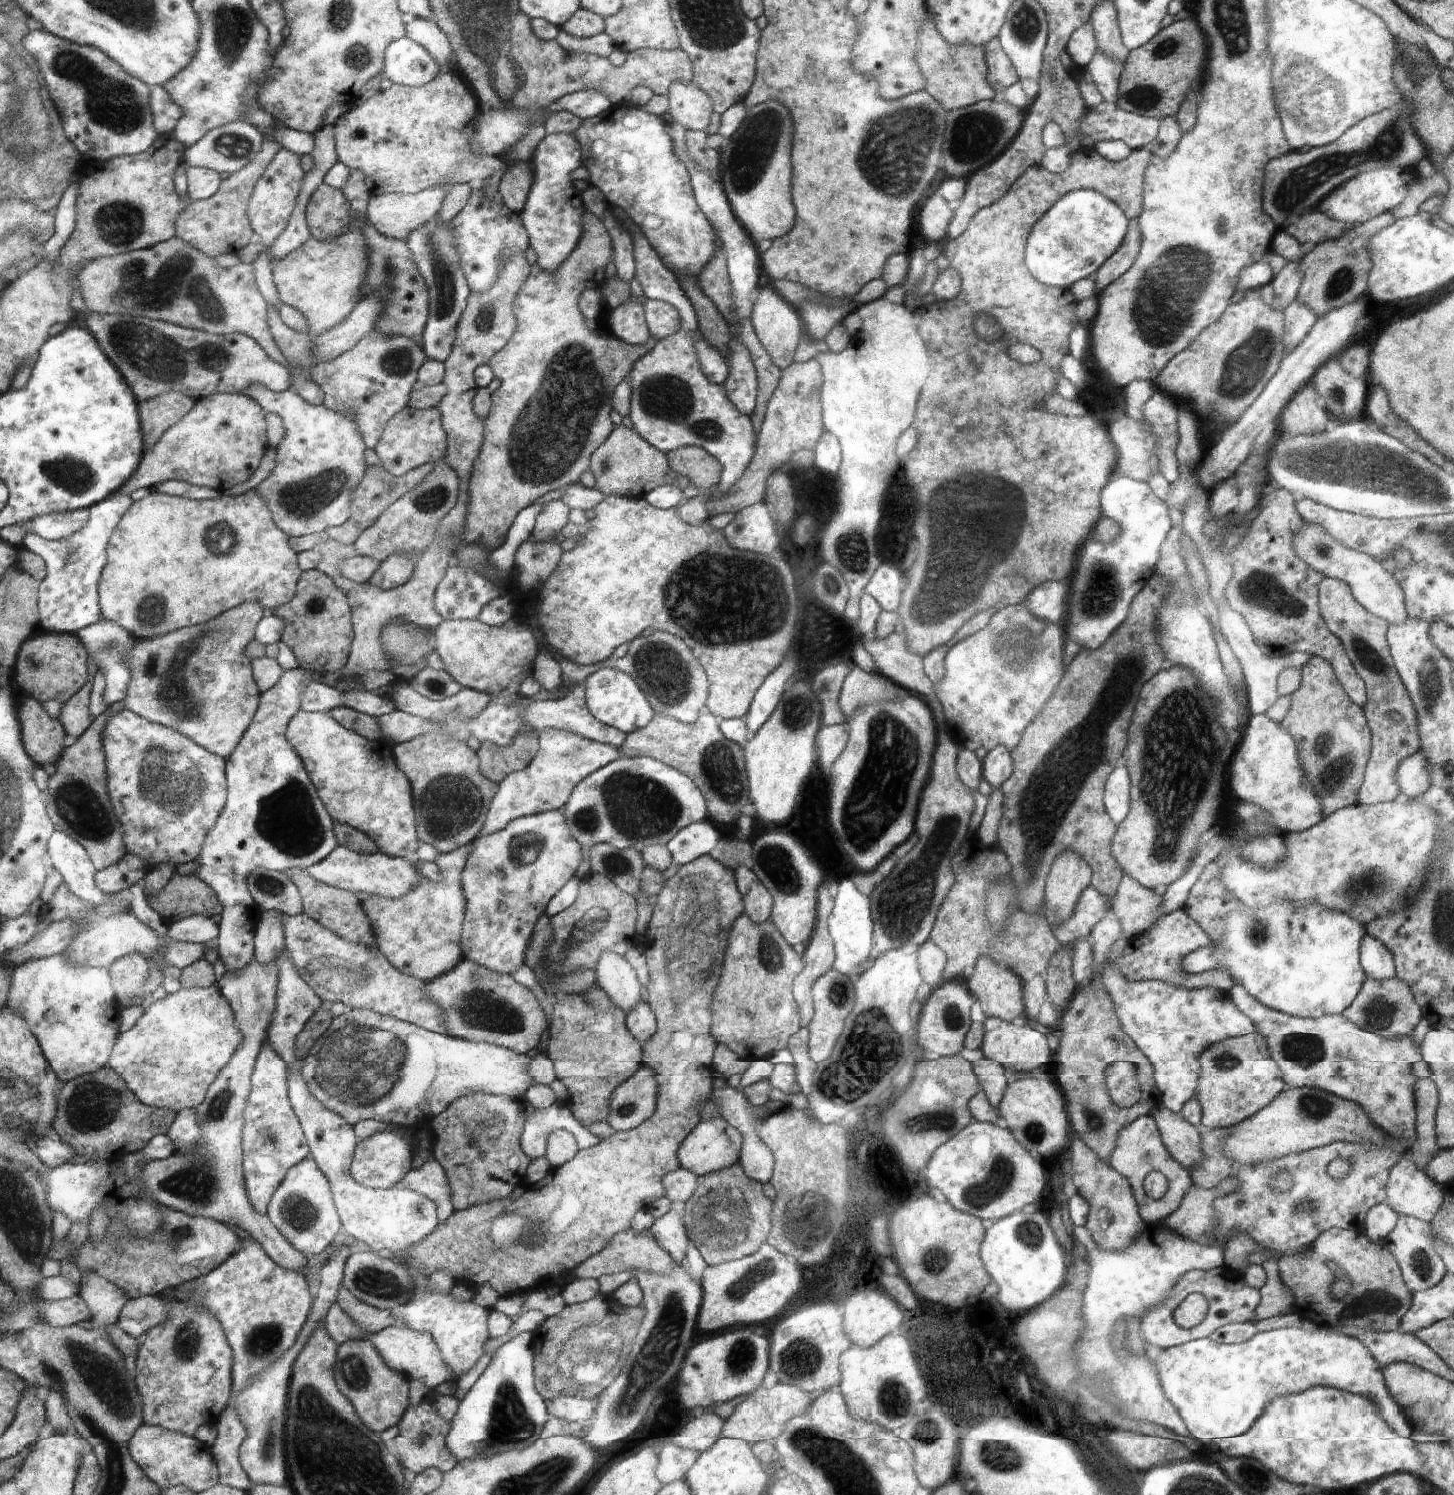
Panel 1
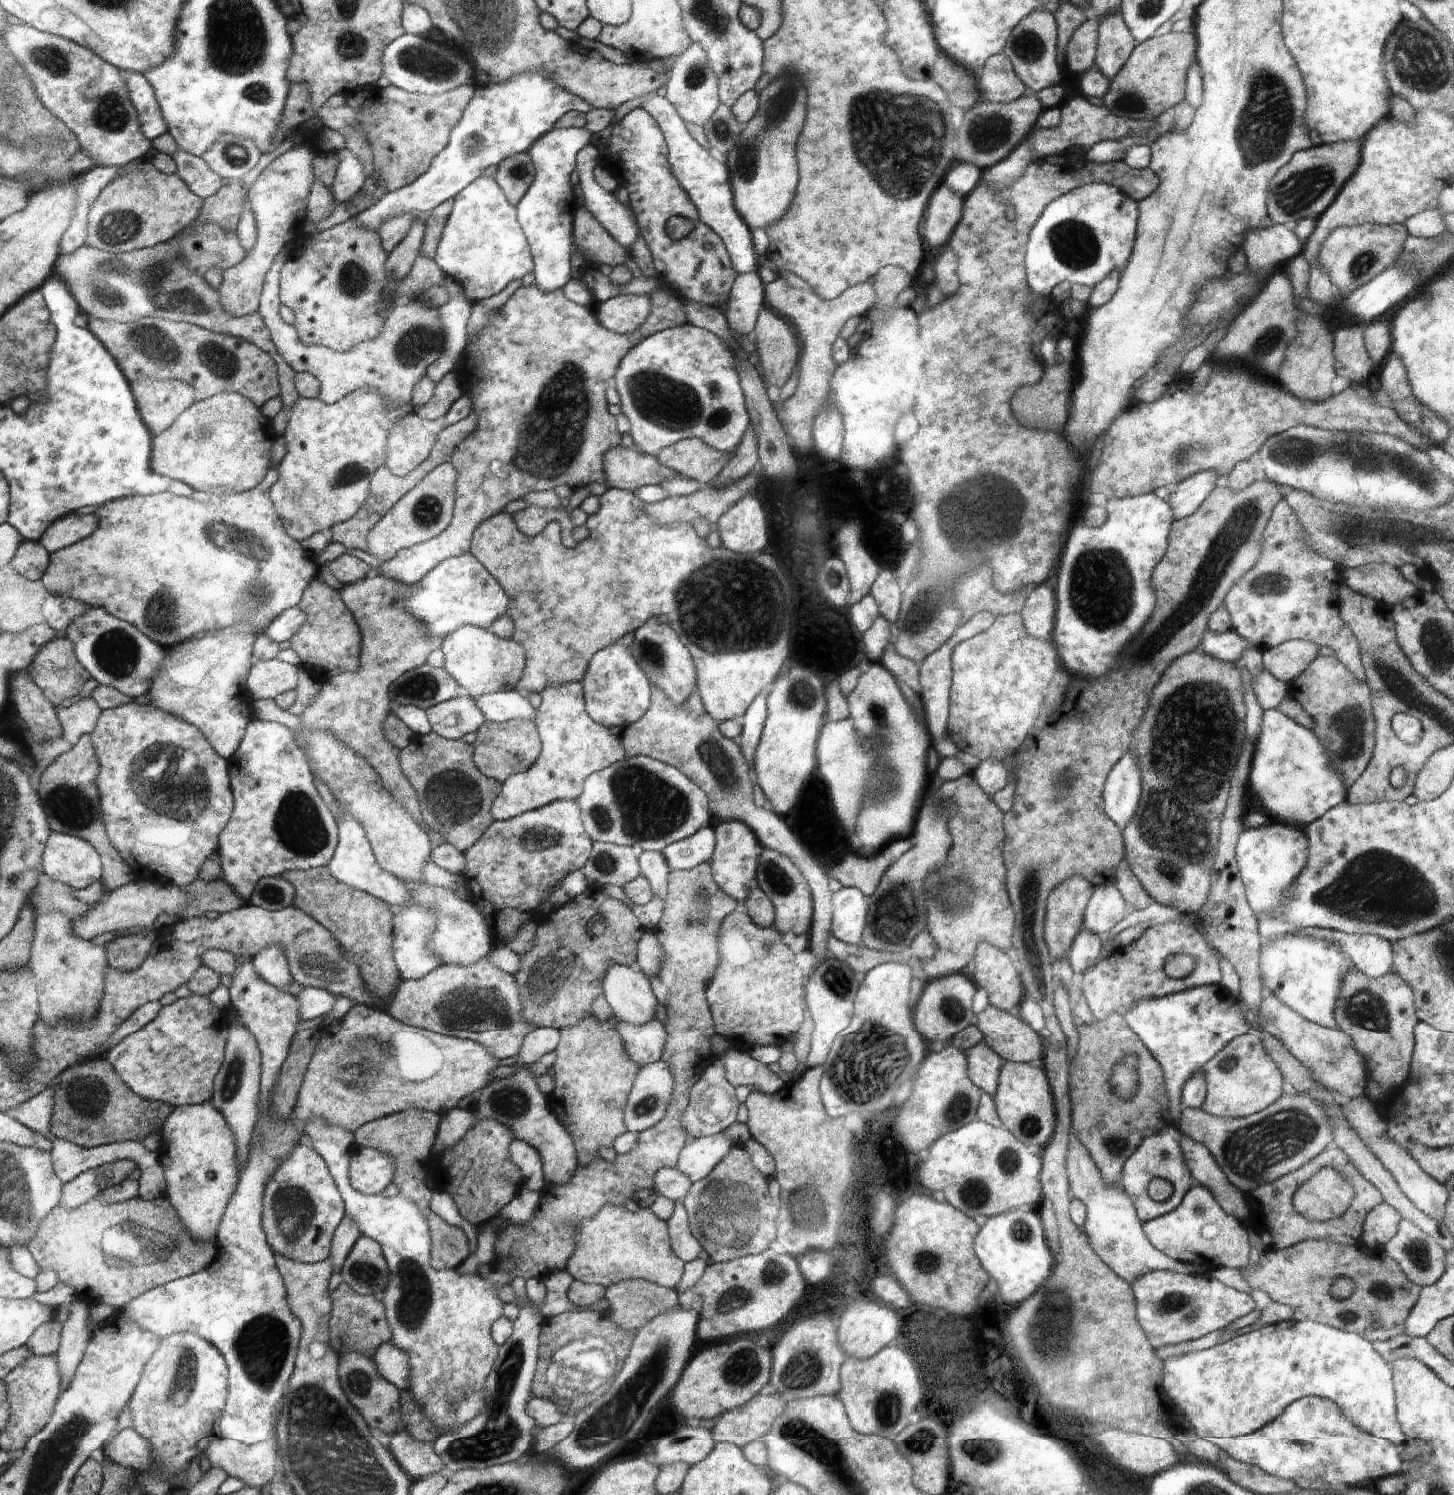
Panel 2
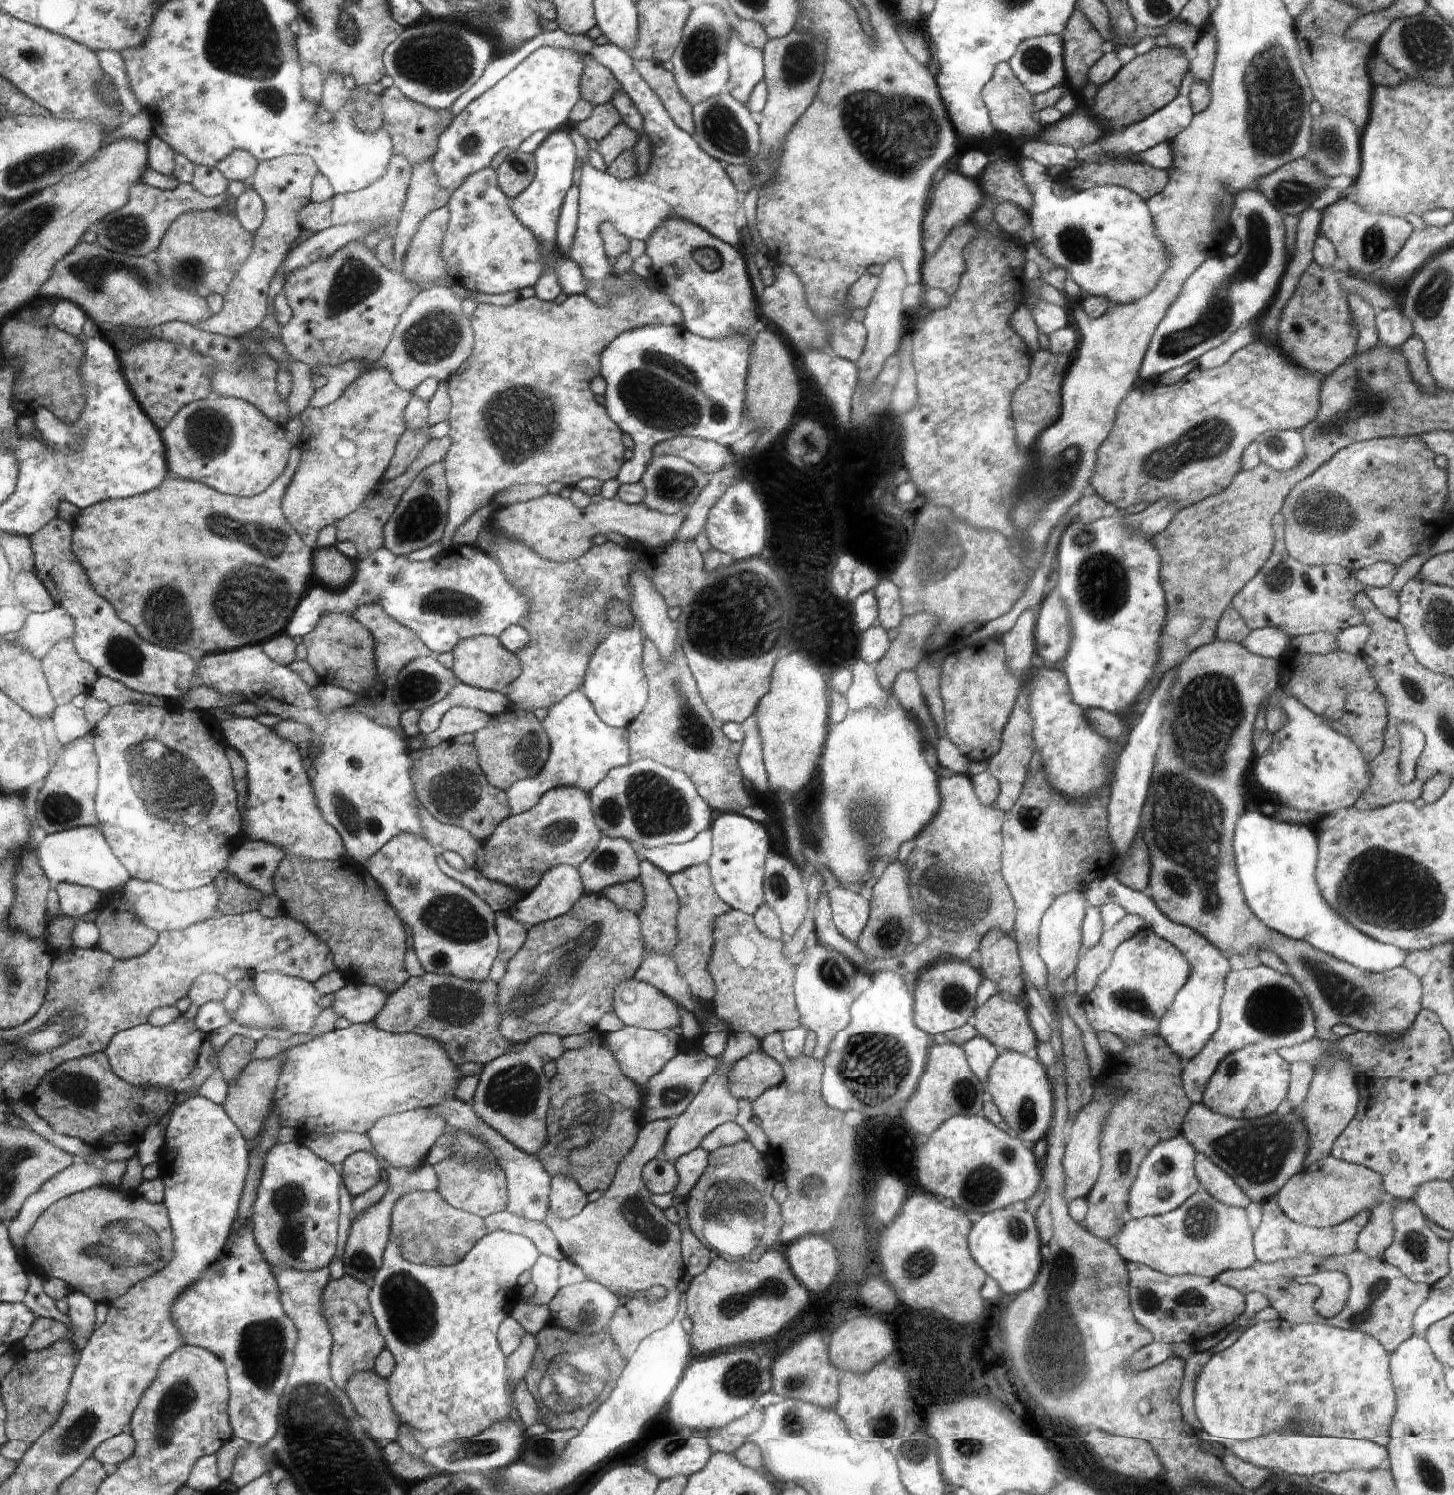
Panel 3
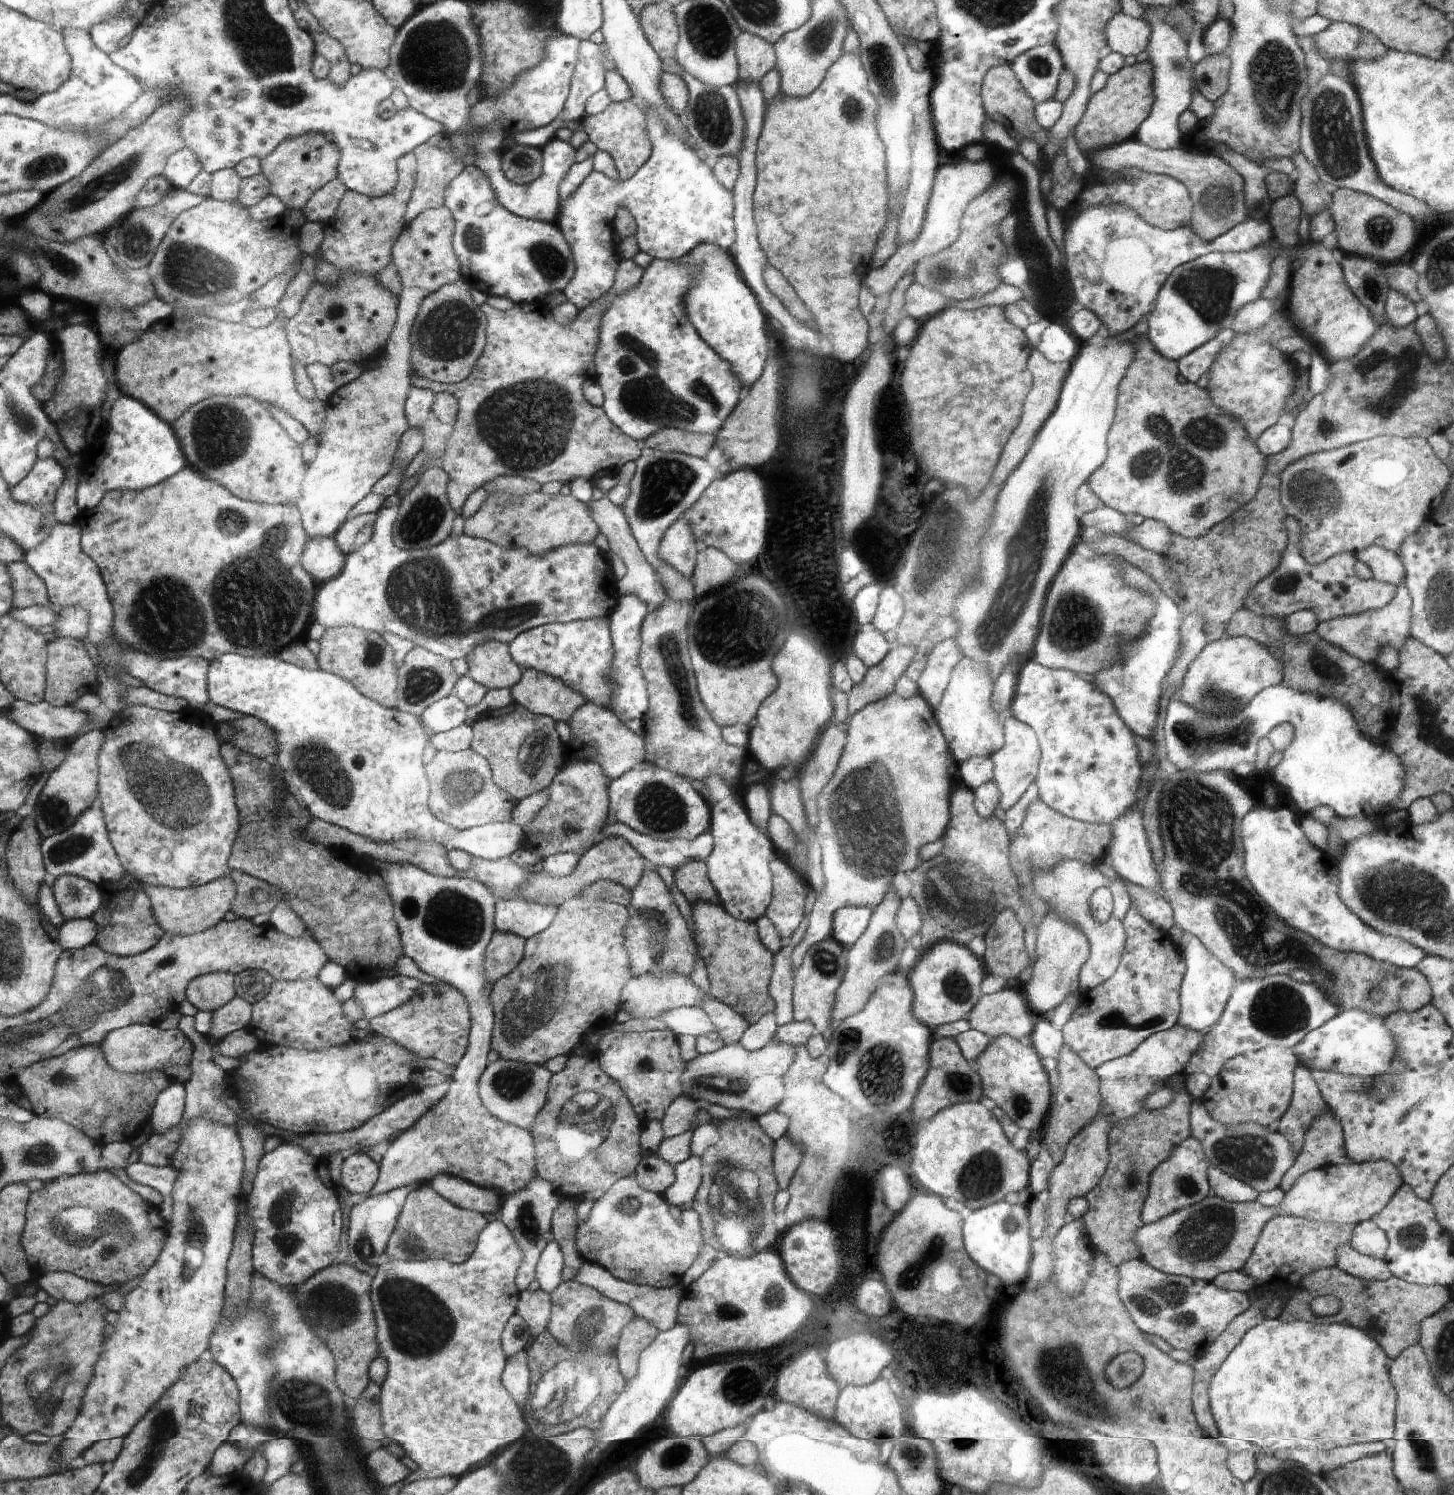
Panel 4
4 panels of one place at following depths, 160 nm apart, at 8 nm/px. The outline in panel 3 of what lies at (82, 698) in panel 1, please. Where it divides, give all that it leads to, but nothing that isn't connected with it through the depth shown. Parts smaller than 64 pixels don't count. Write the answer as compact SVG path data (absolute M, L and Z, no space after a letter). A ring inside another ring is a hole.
M73 703L58 706L53 716L53 722L65 747L92 732L85 709L80 709Z

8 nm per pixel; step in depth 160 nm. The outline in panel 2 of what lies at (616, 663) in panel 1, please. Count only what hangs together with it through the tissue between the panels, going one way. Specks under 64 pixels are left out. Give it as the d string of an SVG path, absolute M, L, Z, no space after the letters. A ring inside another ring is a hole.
M650 617L635 630L632 648L650 684L658 685L674 704L680 704L686 697L689 697L694 690L692 686L696 682L696 668L686 646L682 644L677 632L668 623L662 623L656 617Z

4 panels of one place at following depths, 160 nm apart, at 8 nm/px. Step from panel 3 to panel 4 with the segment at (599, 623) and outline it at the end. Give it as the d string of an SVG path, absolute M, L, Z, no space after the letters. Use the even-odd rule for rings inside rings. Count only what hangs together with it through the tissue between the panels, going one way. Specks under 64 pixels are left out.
M524 669L520 682L512 688L515 702L523 704L527 709L539 715L551 716L554 720L566 722L573 718L578 707L588 702L584 695L564 684L560 679L538 672L534 669Z

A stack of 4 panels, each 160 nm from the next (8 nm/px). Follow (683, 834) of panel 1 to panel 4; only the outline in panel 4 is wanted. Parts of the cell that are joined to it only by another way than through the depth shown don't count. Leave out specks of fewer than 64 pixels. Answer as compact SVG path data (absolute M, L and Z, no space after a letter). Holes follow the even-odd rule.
M606 820L600 827L597 835L593 836L592 842L599 843L610 837L629 841L646 860L657 866L672 868L673 871L693 860L705 862L713 849L711 832L705 832L692 840L658 840L632 830L626 823L610 820Z

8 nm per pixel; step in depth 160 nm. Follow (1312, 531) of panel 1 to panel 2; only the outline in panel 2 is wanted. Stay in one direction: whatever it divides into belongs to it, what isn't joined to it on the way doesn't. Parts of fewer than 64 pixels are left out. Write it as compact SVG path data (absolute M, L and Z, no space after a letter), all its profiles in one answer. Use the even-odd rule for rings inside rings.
M1369 563L1367 565L1338 568L1340 578L1354 592L1373 598L1384 604L1398 604L1418 592L1418 586L1400 576L1394 566L1388 564Z

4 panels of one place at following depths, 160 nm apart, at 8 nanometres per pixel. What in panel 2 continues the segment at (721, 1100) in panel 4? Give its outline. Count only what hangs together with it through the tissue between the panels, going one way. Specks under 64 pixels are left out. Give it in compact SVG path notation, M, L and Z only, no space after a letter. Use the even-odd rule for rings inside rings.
M731 1048L720 1059L724 1062L726 1079L734 1088L747 1086L751 1091L776 1094L785 1084L785 1078L770 1071L770 1067L757 1061L746 1050ZM662 1060L640 1067L634 1088L629 1098L629 1106L625 1108L625 1124L632 1132L642 1132L656 1123L660 1123L667 1114L667 1109L674 1096L675 1078L671 1066Z

